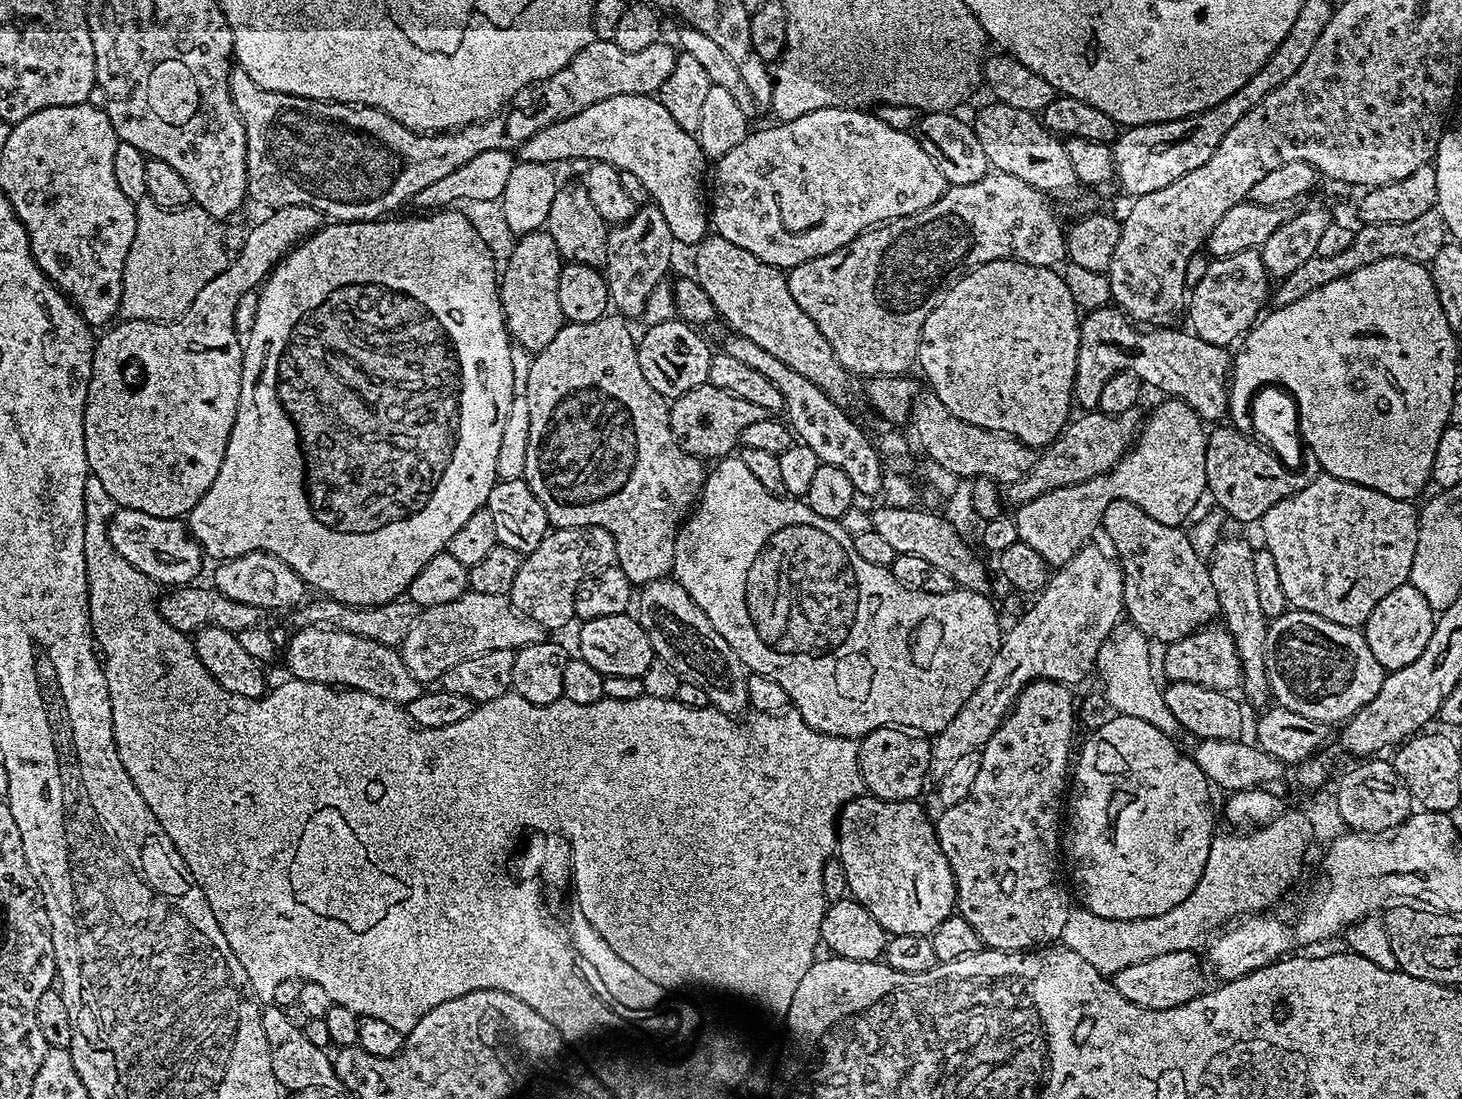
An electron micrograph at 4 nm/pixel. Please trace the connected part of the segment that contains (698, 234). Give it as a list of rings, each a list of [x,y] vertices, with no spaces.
[[[618,94],[614,98],[606,98],[602,102],[594,102],[594,106],[586,106],[582,114],[574,114],[574,118],[566,118],[538,130],[518,149],[521,161],[529,160],[535,164],[556,166],[559,160],[584,160],[591,162],[601,160],[614,167],[630,170],[646,186],[649,197],[657,208],[662,210],[666,222],[670,226],[670,234],[677,245],[695,246],[709,235],[710,216],[706,211],[706,176],[704,180],[704,163],[706,157],[700,143],[693,133],[682,130],[674,118],[662,106],[655,95],[639,96],[638,94]]]

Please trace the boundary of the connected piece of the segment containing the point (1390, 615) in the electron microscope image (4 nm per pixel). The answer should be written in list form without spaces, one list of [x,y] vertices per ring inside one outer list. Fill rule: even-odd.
[[[1412,583],[1398,586],[1398,590],[1390,590],[1374,610],[1370,610],[1370,618],[1362,626],[1366,642],[1370,646],[1370,654],[1378,658],[1378,662],[1388,672],[1397,672],[1400,668],[1410,666],[1426,650],[1426,642],[1430,642],[1430,634],[1434,630],[1437,617],[1434,610],[1418,594]]]

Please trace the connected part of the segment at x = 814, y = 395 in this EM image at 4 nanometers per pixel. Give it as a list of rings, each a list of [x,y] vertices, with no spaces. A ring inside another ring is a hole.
[[[731,330],[725,331],[724,341],[718,346],[719,351],[730,355],[735,361],[750,366],[750,370],[759,370],[778,386],[778,394],[782,394],[784,403],[783,415],[786,417],[786,423],[792,429],[795,439],[799,443],[810,446],[814,454],[818,454],[821,464],[838,466],[838,470],[846,470],[846,478],[854,482],[854,490],[861,497],[881,495],[881,488],[886,473],[885,467],[882,468],[882,457],[878,451],[877,445],[844,413],[845,409],[831,400],[828,395],[810,378],[802,378],[798,370],[786,366],[786,362],[781,362],[779,358],[774,358],[774,354],[769,354],[762,350],[762,346],[750,342],[742,334]]]

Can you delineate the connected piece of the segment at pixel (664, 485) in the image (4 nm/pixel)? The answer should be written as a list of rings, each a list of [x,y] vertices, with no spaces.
[[[606,314],[601,320],[585,324],[565,323],[564,327],[558,330],[558,334],[554,334],[554,342],[550,342],[550,346],[531,357],[526,369],[526,395],[530,402],[530,443],[526,446],[526,470],[522,478],[530,486],[538,502],[542,502],[552,528],[598,526],[609,532],[616,543],[615,563],[634,586],[643,586],[665,579],[671,573],[676,534],[700,499],[700,491],[704,489],[706,479],[706,467],[704,468],[705,461],[701,457],[683,452],[672,437],[668,425],[669,401],[662,394],[658,394],[658,390],[654,390],[650,382],[646,382],[646,377],[642,375],[642,366],[638,366],[637,337],[632,337],[631,330],[623,323],[628,325],[616,314]]]

